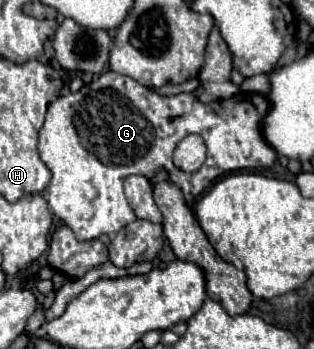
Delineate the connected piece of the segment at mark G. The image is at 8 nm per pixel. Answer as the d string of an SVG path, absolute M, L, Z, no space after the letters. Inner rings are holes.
M109 70L109 72L101 74L95 82L85 84L79 92L73 92L73 94L69 94L69 96L59 96L55 102L49 104L49 110L47 110L47 116L45 116L45 124L43 124L43 128L39 130L39 156L41 156L41 160L45 162L45 166L47 166L47 168L51 170L51 174L53 174L53 178L51 178L51 182L49 182L49 186L47 186L47 196L45 196L45 198L49 198L49 206L51 206L51 210L53 210L53 214L55 214L57 218L61 218L61 220L73 230L73 234L75 234L79 240L93 240L93 238L99 238L99 236L103 236L103 234L113 236L113 234L119 232L123 226L135 222L135 212L129 208L127 198L125 198L125 194L123 194L123 180L125 180L129 174L143 174L143 176L147 176L147 178L151 180L159 170L165 170L165 172L169 174L169 182L173 182L175 186L179 186L179 188L183 190L187 202L193 202L199 194L207 192L207 190L213 186L213 180L217 180L219 176L223 176L223 174L227 174L227 172L233 172L233 170L261 170L261 168L269 168L269 166L275 162L277 154L275 154L275 150L265 142L263 132L261 132L261 120L265 118L267 110L269 110L269 102L267 102L265 96L261 96L261 94L251 94L247 100L241 98L241 96L221 100L221 110L219 110L219 102L209 102L209 104L205 104L205 102L201 102L195 94L161 96L161 94L149 90L147 86L139 84L139 82L133 80L133 78ZM187 134L205 134L205 144L207 144L207 160L205 160L203 168L197 170L197 172L191 172L191 174L187 174L187 172L183 172L183 170L177 170L177 168L173 166L173 162L171 162L171 160L173 160L173 150L175 150L175 146L177 146Z

